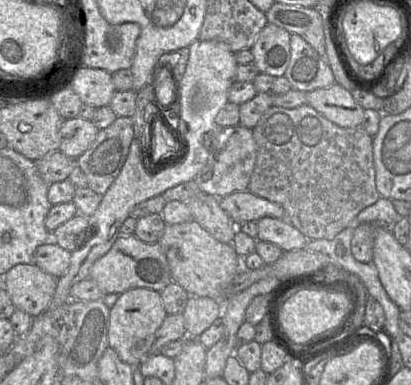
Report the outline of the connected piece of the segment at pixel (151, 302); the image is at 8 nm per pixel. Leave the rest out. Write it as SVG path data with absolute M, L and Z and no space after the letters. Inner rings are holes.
M131 288L119 295L110 309L108 345L125 363L139 367L149 355L157 329L163 323L167 313L164 309L160 292L149 288Z

